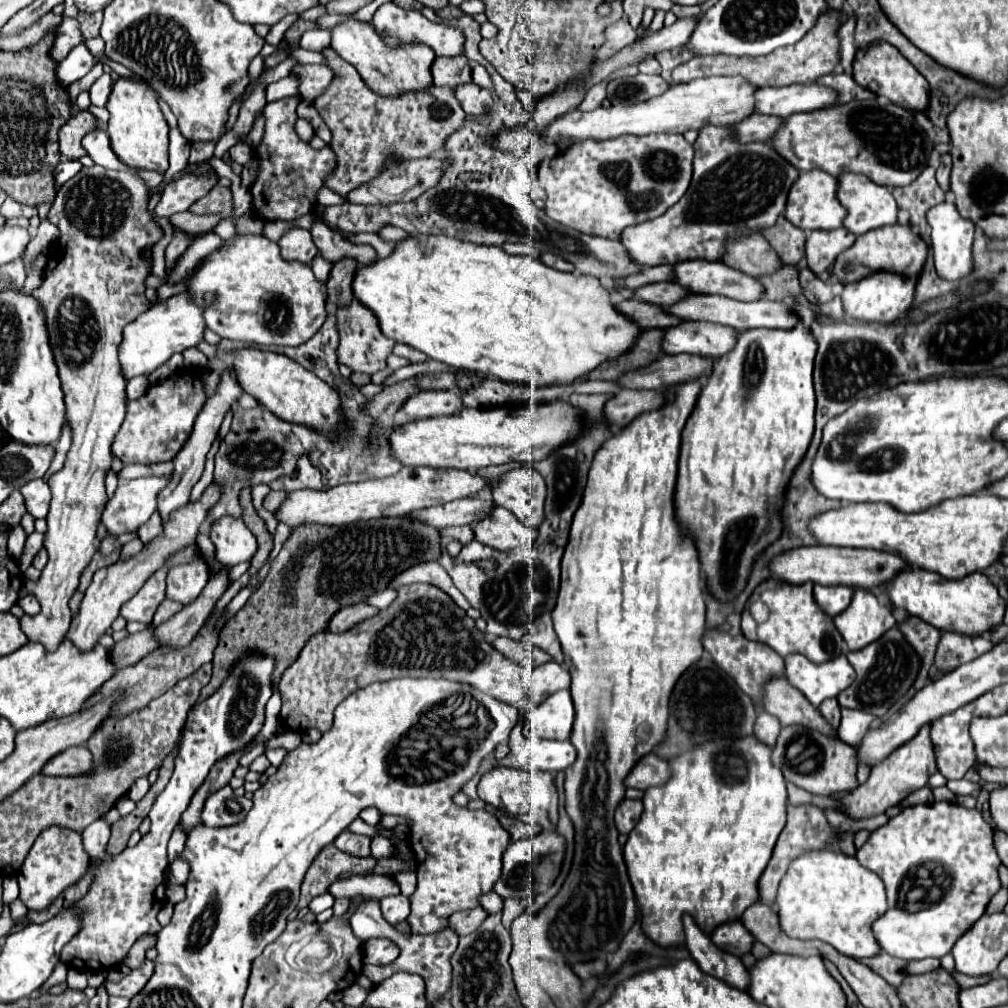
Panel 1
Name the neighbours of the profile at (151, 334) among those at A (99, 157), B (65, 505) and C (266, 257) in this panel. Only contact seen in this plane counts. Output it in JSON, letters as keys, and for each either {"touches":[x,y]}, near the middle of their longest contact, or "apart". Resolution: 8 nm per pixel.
{"A":"apart","B":{"touches":[121,342]},"C":{"touches":[202,303]}}

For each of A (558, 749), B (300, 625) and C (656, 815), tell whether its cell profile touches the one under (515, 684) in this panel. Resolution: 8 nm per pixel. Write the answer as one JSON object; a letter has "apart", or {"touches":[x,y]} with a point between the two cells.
{"A":"apart","B":{"touches":[299,653]},"C":"apart"}

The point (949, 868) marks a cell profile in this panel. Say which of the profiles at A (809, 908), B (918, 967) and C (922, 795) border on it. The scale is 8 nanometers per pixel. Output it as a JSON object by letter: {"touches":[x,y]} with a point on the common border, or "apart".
{"A":{"touches":[886,900]},"B":{"touches":[923,958]},"C":{"touches":[918,804]}}

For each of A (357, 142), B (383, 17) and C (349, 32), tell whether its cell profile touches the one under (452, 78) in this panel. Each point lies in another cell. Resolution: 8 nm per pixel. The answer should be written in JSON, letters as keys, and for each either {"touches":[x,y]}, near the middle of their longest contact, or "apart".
{"A":{"touches":[444,86]},"B":{"touches":[449,57]},"C":{"touches":[431,72]}}

